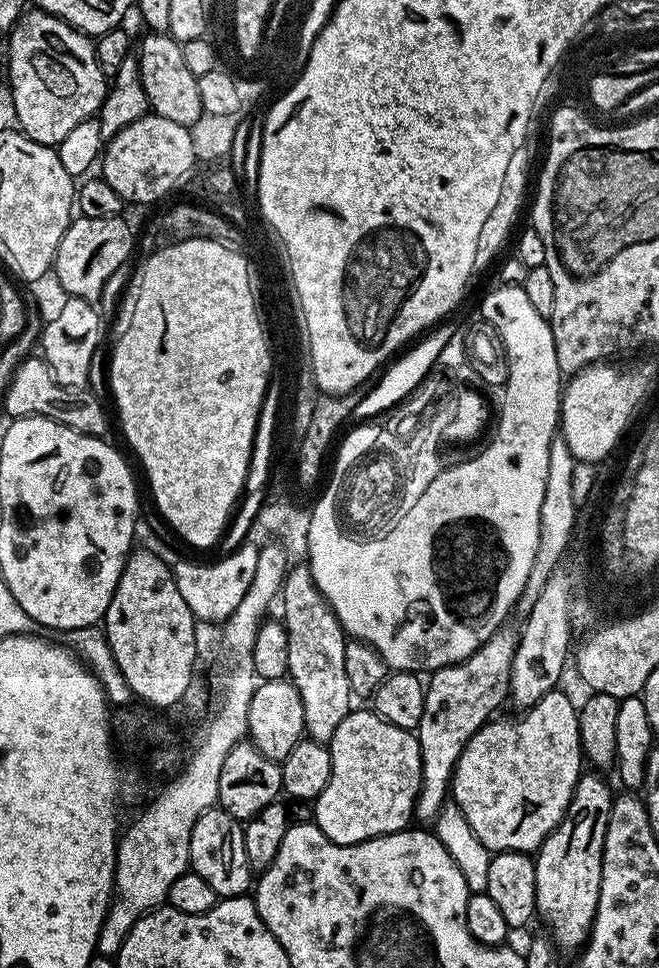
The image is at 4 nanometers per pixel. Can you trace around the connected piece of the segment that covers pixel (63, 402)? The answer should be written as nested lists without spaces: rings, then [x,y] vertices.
[[[32,354],[20,361],[12,374],[11,380],[7,384],[7,388],[2,395],[4,401],[4,412],[8,418],[12,420],[21,420],[27,416],[45,416],[54,422],[58,422],[62,426],[70,426],[70,430],[78,430],[78,434],[86,434],[87,436],[107,437],[108,432],[108,416],[104,413],[104,408],[91,396],[88,390],[73,390],[63,388],[54,378],[54,374],[50,370],[50,366],[39,355]]]

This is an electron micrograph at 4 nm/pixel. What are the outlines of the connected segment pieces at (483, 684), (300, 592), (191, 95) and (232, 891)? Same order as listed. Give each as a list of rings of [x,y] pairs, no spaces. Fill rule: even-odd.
[[[502,627],[481,648],[474,650],[470,658],[440,668],[427,677],[422,722],[414,730],[422,758],[422,778],[412,814],[421,825],[431,825],[442,806],[449,803],[452,774],[462,750],[479,728],[493,719],[492,711],[509,699],[508,683],[517,639],[515,627]]]
[[[307,563],[289,567],[278,600],[280,604],[284,603],[282,623],[289,639],[286,676],[298,690],[298,698],[302,698],[304,731],[307,739],[328,744],[334,738],[334,730],[338,730],[338,722],[348,716],[354,703],[350,682],[346,679],[346,633],[318,590]]]
[[[148,34],[141,44],[139,41],[138,59],[149,109],[157,116],[170,118],[170,122],[185,126],[198,122],[198,118],[205,113],[202,98],[198,94],[198,78],[190,74],[186,67],[180,44],[168,34]]]
[[[219,806],[206,810],[190,834],[190,868],[216,891],[217,897],[245,895],[253,887],[254,872],[246,858],[244,824]]]

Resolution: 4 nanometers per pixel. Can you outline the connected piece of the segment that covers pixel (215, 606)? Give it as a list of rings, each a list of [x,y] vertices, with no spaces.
[[[248,542],[226,558],[212,564],[192,564],[177,561],[173,565],[178,590],[181,591],[182,598],[185,599],[197,621],[223,624],[228,620],[250,587],[255,575],[259,552],[257,543]]]

